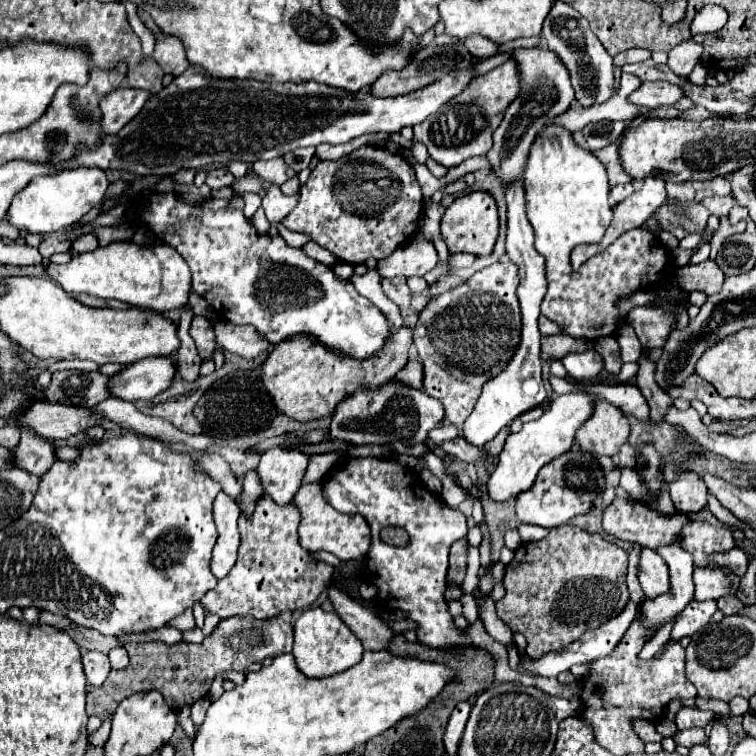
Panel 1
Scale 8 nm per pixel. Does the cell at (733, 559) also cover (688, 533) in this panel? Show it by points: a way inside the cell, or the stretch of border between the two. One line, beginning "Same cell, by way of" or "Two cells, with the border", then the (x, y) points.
Two cells, with the border (709, 566), (708, 559), (712, 553), (729, 551), (730, 549), (733, 549), (735, 546)

